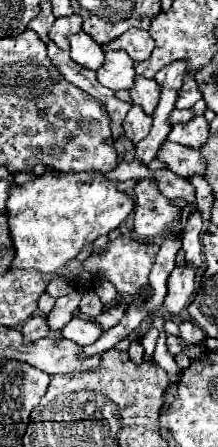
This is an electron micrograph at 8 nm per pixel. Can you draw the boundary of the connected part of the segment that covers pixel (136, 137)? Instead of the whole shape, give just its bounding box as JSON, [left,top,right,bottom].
[124,106,152,142]

